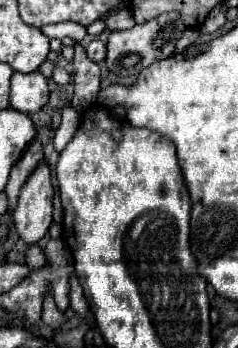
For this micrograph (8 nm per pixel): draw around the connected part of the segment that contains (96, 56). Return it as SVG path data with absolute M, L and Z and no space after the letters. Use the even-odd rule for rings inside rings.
M98 38L92 40L90 46L86 48L86 54L88 54L90 60L94 60L94 62L102 62L102 60L106 58L106 46L104 46L104 42L98 40Z

